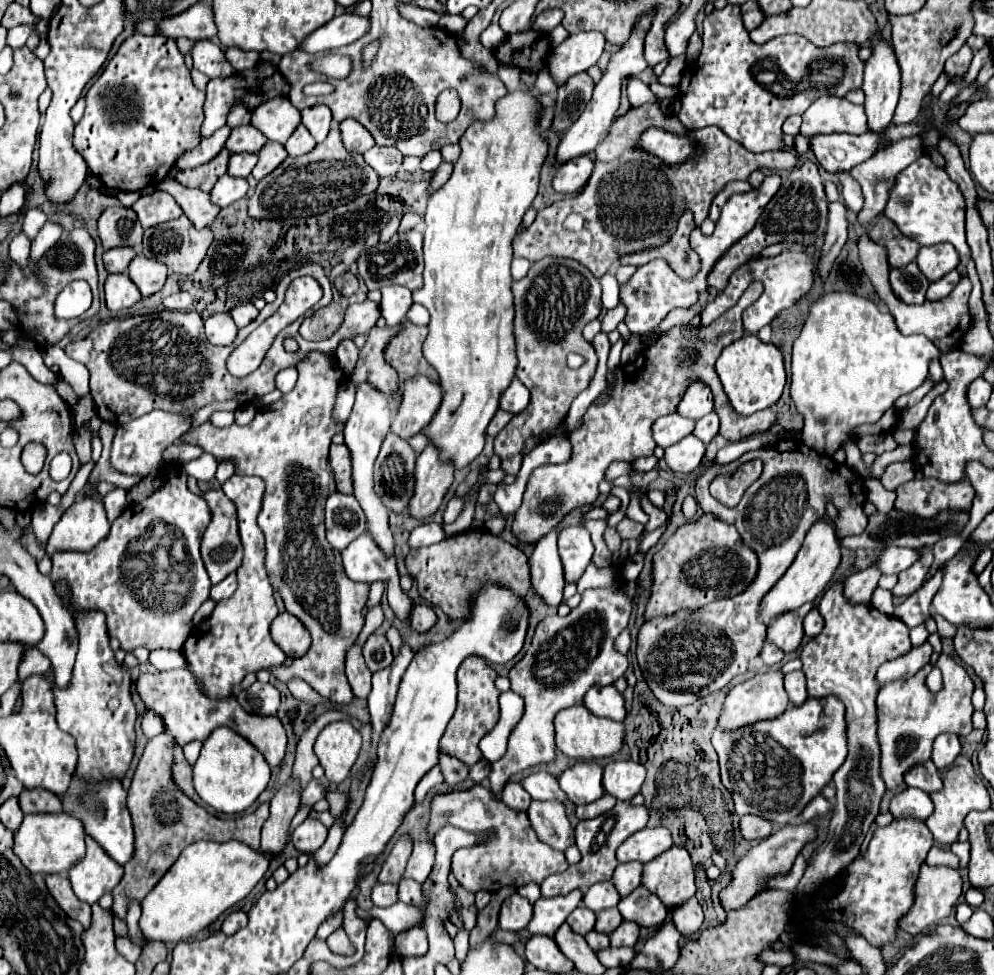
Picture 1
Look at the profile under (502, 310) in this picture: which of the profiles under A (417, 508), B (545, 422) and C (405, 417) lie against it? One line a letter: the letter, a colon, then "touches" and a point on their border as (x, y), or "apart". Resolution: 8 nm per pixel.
A: touches (439, 455)
B: touches (513, 328)
C: touches (438, 407)

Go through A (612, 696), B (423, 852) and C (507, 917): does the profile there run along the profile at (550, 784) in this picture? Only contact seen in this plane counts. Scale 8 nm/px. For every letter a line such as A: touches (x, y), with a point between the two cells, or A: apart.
A: apart
B: apart
C: apart

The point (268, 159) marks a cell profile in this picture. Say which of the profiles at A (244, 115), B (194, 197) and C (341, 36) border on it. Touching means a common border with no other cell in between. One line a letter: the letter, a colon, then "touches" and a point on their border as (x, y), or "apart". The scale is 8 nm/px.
A: apart
B: apart
C: apart

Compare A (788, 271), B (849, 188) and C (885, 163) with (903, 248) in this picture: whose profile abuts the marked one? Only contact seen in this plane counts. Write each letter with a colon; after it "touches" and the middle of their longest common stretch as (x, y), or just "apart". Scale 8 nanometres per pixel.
A: apart
B: apart
C: touches (875, 217)

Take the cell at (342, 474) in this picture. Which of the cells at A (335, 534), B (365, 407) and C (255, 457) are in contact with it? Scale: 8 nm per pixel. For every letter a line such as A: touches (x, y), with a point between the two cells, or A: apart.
A: touches (343, 493)
B: touches (351, 467)
C: touches (331, 467)

